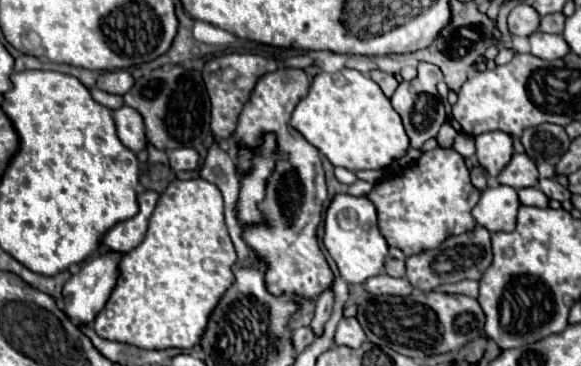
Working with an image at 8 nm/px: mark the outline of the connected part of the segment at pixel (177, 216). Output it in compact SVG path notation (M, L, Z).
M203 178L173 180L159 196L143 242L121 258L117 284L105 310L95 318L93 328L101 338L133 344L145 350L193 348L205 330L209 310L213 310L217 298L225 292L225 286L233 282L231 266L235 260L237 254L227 234L221 190Z

